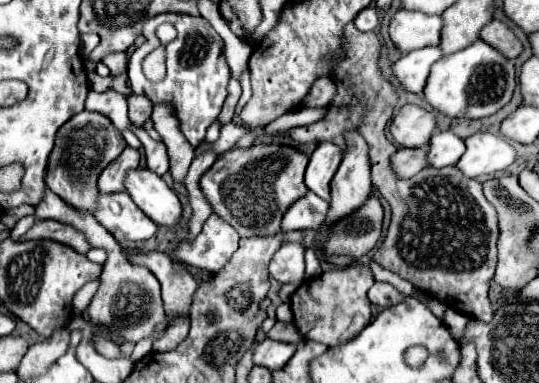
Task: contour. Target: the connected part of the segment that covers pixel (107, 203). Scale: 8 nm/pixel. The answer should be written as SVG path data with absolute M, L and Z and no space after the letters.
M126 191L108 195L100 193L92 215L114 235L118 243L148 241L156 233L156 223L134 205Z

